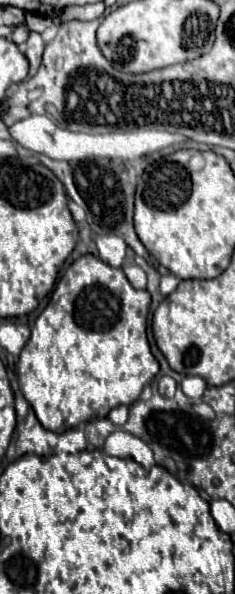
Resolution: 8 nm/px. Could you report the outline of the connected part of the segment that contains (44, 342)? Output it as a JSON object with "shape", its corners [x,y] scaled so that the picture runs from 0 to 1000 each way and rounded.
{"shape":[[[362,428],[345,431],[336,438],[319,438],[285,455],[277,461],[260,465],[260,471],[243,475],[226,495],[217,495],[217,505],[209,512],[191,515],[191,522],[166,529],[166,535],[149,539],[149,549],[132,552],[132,569],[123,576],[106,579],[98,593],[81,596],[81,609],[72,609],[72,643],[81,643],[81,653],[89,653],[89,663],[106,667],[106,673],[132,680],[140,694],[157,697],[166,710],[183,714],[183,721],[217,721],[226,727],[277,727],[362,707],[387,707],[404,700],[455,700],[472,687],[489,684],[515,684],[515,680],[566,680],[609,653],[668,633],[677,626],[677,609],[660,606],[660,599],[643,596],[643,586],[634,586],[634,572],[626,572],[626,529],[634,529],[634,508],[643,508],[643,498],[626,488],[574,488],[540,465],[523,461],[515,451],[481,451],[464,444],[447,444],[438,438],[421,438],[413,431],[396,428]]]}

